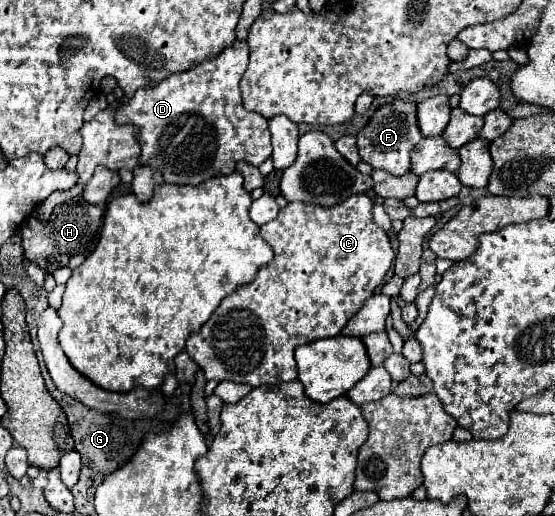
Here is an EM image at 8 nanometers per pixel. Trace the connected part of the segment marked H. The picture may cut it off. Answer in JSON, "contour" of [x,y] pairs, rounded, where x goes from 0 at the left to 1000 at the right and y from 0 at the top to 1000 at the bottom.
{"contour":[[[130,384],[97,403],[83,434],[72,430],[43,430],[40,438],[40,481],[43,500],[61,508],[83,531],[101,527],[112,516],[123,516],[123,504],[133,492],[162,492],[173,477],[173,457],[184,438],[187,407],[180,399],[148,391],[148,384]]]}

